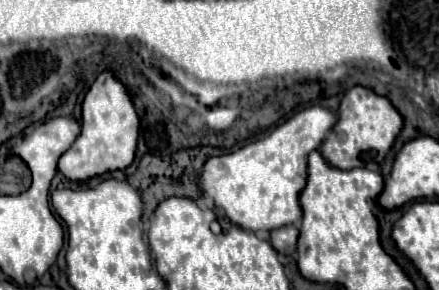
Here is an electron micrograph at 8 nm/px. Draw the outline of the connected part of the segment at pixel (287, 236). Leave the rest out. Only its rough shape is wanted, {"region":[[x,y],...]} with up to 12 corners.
{"region":[[297,226],[271,232],[273,248],[291,256],[297,250]]}

